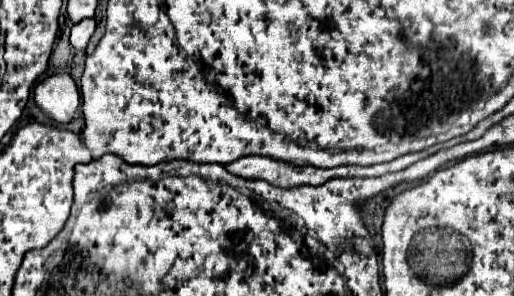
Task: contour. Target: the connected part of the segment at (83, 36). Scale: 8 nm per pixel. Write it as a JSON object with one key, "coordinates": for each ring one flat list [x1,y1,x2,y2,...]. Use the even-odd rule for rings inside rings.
{"coordinates":[[86,18,78,24,72,26,72,32,70,32,70,44,76,48,76,50,86,50,88,46,88,40,90,36,94,34,94,28,96,28,96,22,94,18]]}

